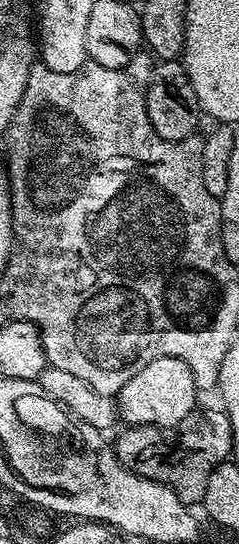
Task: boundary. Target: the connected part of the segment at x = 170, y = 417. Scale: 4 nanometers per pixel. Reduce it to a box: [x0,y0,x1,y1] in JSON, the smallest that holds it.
[116,359,200,431]

